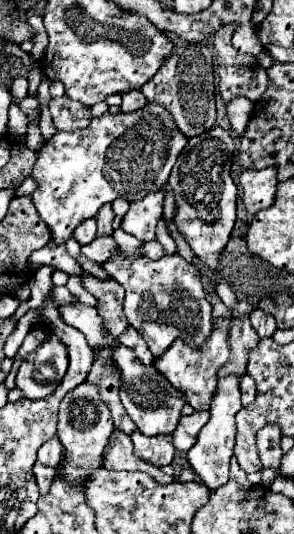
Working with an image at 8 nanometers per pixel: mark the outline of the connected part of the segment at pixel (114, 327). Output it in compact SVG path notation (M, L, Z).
M83 275L83 285L97 299L97 313L103 317L103 329L119 341L121 333L127 331L129 323L123 315L123 287L115 279L97 279L93 275Z

